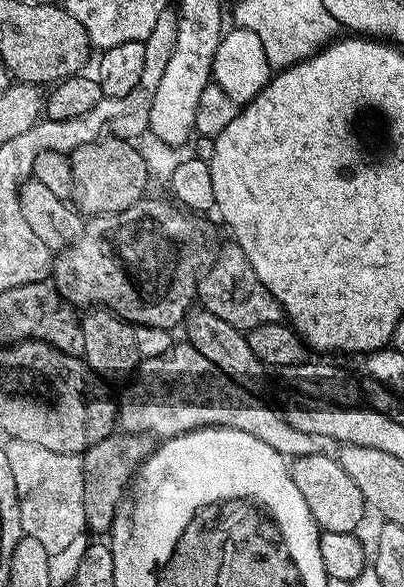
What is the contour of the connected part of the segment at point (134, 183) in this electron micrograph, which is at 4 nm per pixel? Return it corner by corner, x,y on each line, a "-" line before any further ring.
111,136
92,144
80,144
70,151
68,157
74,185
72,202
83,215
124,212
124,208
132,208
132,204
147,197
150,170
146,167
145,156
134,146
137,145
133,141

